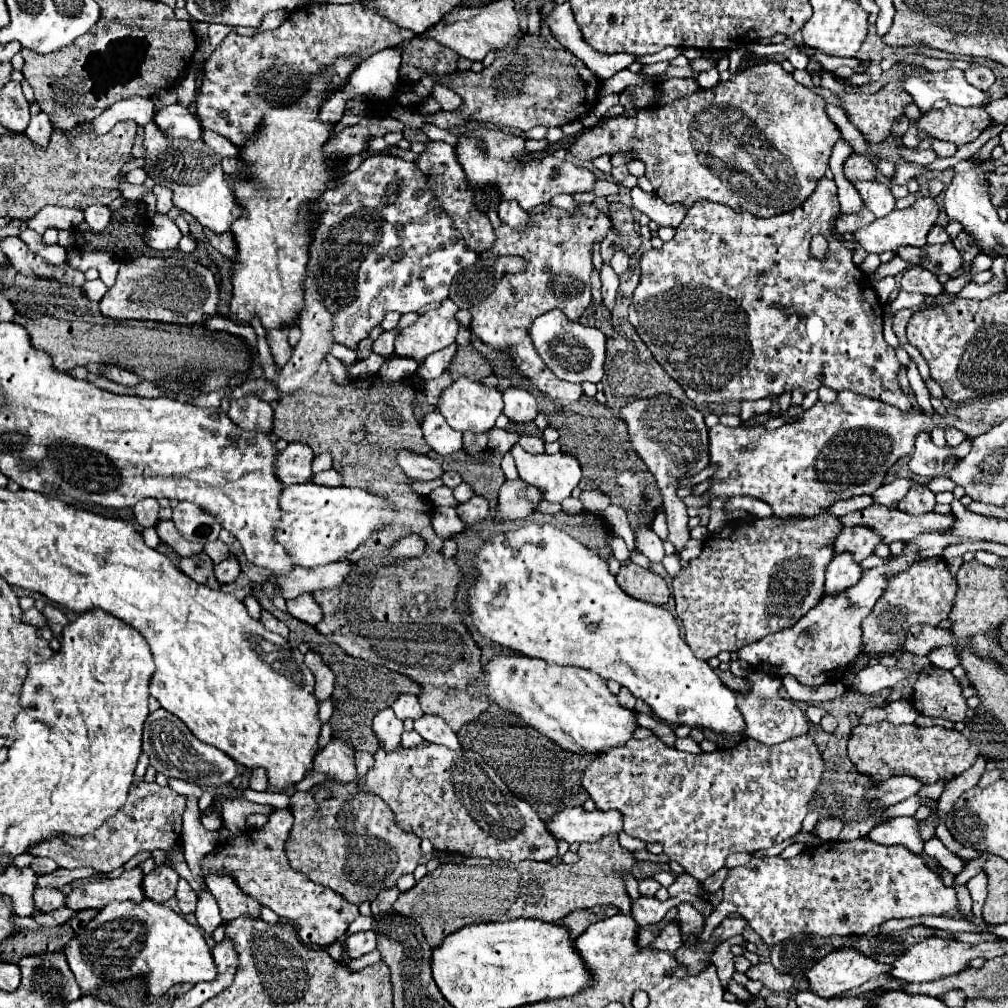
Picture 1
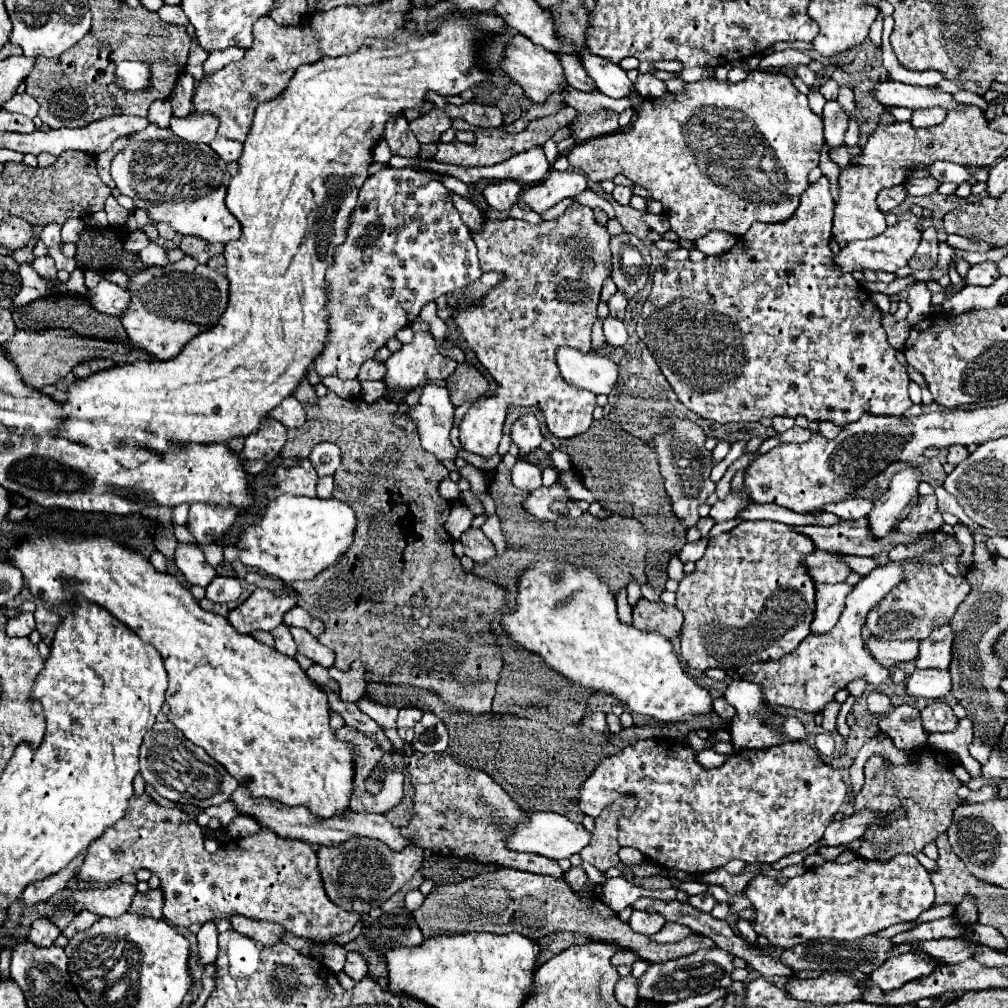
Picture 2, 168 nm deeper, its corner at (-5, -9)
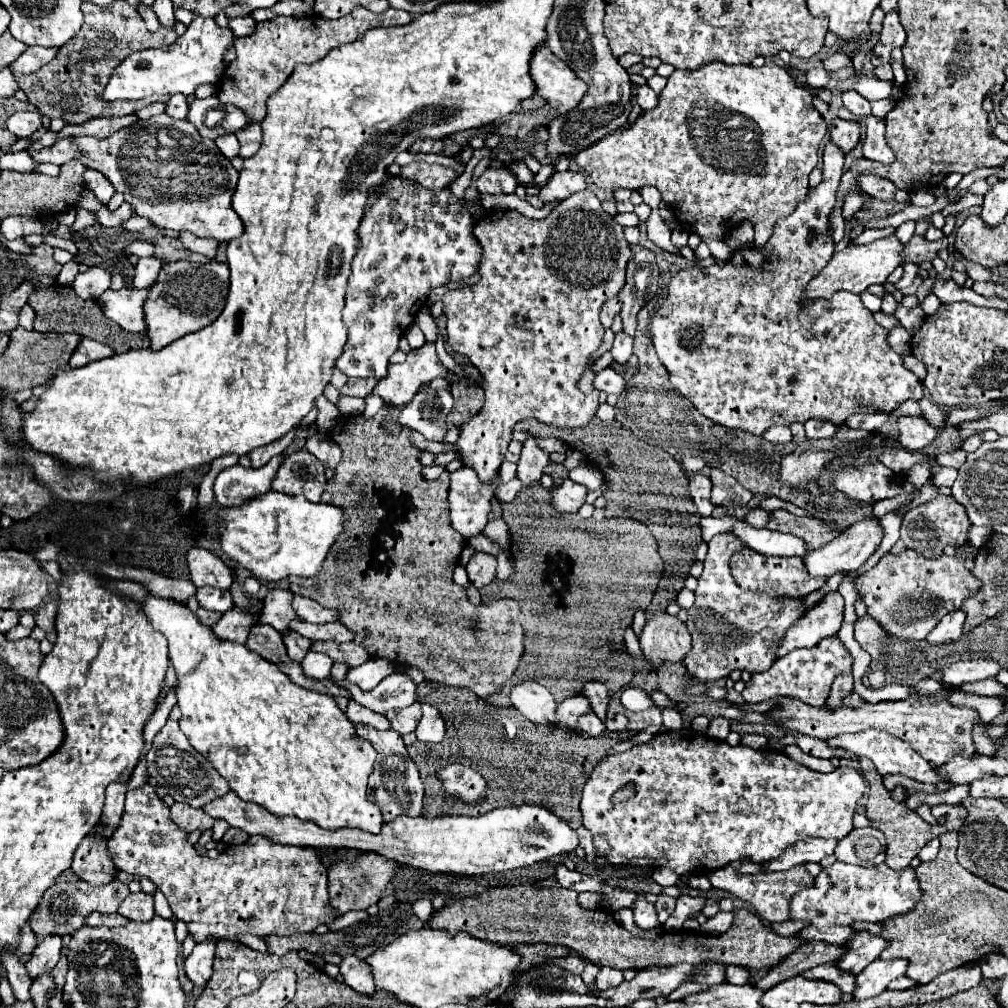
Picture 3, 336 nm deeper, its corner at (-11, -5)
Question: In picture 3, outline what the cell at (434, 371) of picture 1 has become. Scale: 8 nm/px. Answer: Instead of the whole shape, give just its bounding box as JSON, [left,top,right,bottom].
[398,390,452,442]

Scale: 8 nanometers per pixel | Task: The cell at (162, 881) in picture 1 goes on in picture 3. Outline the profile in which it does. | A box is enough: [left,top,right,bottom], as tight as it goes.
[118,892,154,922]

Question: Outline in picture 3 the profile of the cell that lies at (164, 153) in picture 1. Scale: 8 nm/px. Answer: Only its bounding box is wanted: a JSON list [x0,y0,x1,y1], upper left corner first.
[26,114,244,242]

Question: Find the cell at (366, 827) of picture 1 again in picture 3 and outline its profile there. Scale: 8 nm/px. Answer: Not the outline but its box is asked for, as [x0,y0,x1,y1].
[328,854,398,916]

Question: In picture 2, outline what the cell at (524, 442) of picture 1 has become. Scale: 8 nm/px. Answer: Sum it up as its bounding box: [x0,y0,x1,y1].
[512,460,542,492]

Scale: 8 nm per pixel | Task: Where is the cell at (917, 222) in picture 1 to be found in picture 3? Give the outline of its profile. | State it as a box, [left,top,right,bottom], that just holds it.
[802,236,902,302]

